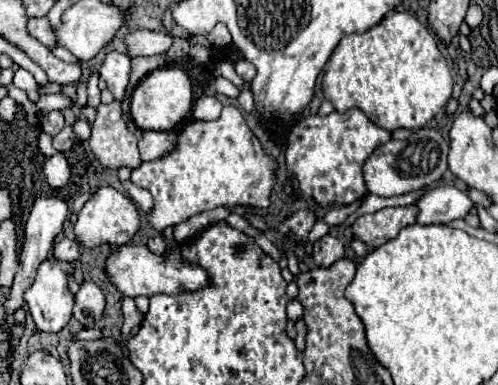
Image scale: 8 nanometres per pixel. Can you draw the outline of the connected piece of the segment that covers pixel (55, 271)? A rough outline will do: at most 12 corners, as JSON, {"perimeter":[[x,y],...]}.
{"perimeter":[[45,259],[23,295],[37,329],[71,319],[73,263]]}

